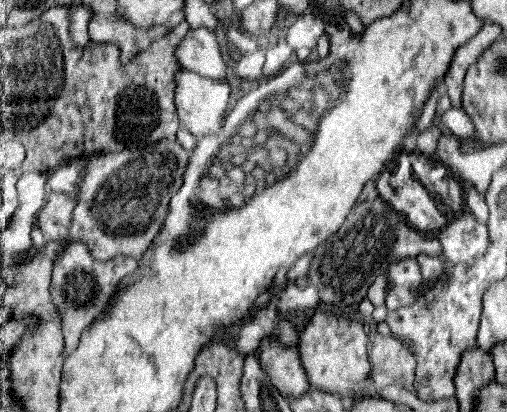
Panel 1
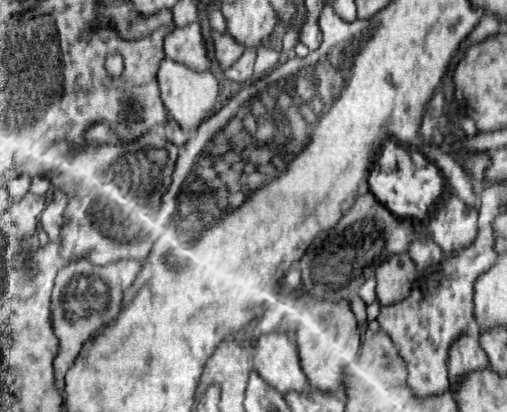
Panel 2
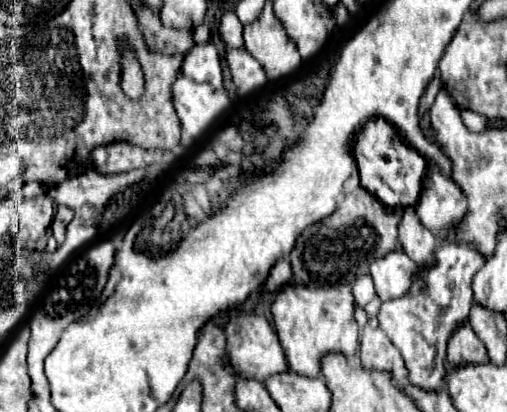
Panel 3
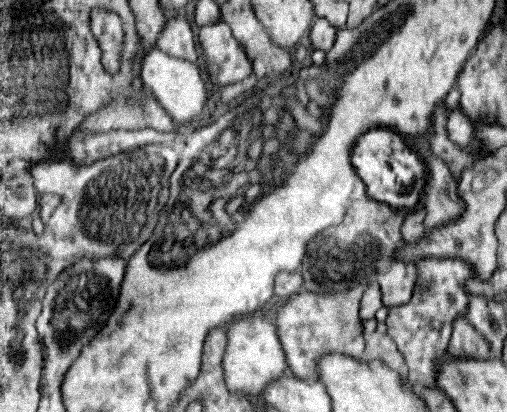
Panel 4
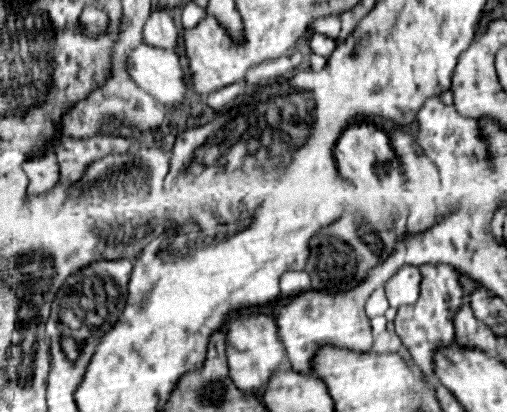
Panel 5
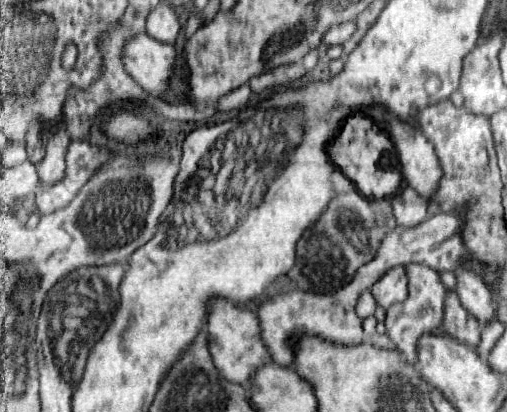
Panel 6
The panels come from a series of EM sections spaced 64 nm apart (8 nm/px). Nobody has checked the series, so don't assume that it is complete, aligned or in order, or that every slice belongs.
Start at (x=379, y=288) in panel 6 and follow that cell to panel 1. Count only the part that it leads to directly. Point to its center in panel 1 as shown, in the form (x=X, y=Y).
(x=405, y=275)

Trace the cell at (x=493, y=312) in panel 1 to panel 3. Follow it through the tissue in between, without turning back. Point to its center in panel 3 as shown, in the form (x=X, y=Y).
(x=497, y=287)

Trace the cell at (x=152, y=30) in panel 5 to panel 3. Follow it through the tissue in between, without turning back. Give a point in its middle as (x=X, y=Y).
(x=203, y=65)

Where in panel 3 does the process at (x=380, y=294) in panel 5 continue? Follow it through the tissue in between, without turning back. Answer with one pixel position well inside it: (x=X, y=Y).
(x=363, y=291)

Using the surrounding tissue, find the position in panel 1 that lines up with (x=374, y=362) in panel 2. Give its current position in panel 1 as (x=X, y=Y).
(x=380, y=364)

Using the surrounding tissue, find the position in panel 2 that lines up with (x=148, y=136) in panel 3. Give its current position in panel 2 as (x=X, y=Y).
(x=125, y=113)

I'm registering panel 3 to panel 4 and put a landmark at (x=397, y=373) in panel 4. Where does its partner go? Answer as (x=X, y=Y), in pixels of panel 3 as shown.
(x=393, y=369)

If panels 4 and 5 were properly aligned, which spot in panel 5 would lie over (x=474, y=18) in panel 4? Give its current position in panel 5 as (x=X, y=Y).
(x=466, y=19)

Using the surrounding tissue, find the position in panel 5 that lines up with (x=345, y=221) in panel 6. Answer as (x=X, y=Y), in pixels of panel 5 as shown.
(x=353, y=218)

